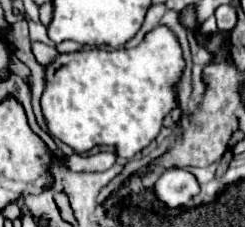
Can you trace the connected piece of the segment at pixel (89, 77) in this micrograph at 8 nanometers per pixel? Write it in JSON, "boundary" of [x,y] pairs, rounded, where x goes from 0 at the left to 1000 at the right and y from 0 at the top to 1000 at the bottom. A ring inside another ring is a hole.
{"boundary":[[[641,110],[584,163],[559,207],[535,216],[331,216],[306,233],[241,242],[184,295],[184,401],[167,427],[200,586],[298,648],[314,674],[355,674],[396,639],[437,639],[478,648],[486,692],[535,700],[649,595],[665,524],[731,463],[722,383],[739,366],[747,313],[755,260],[739,189],[722,154],[673,110]]]}

